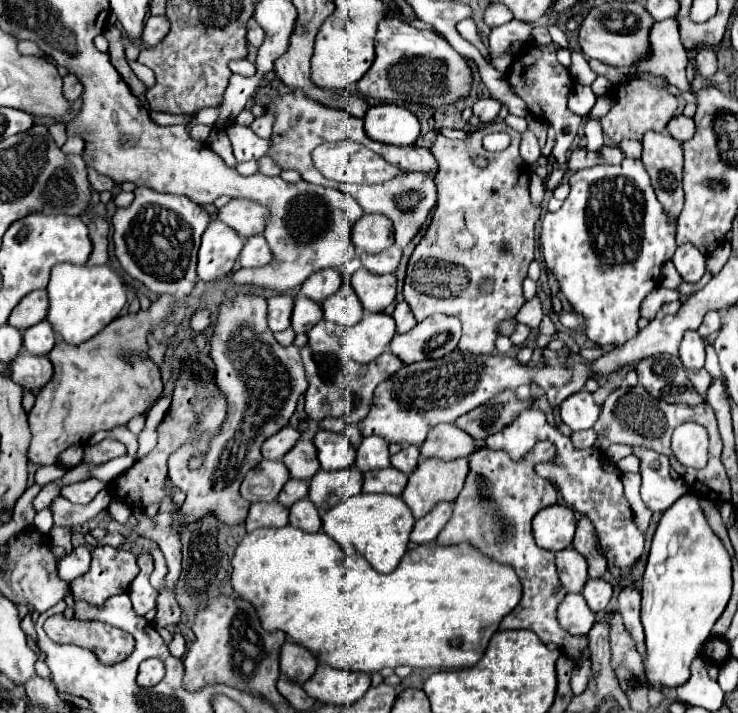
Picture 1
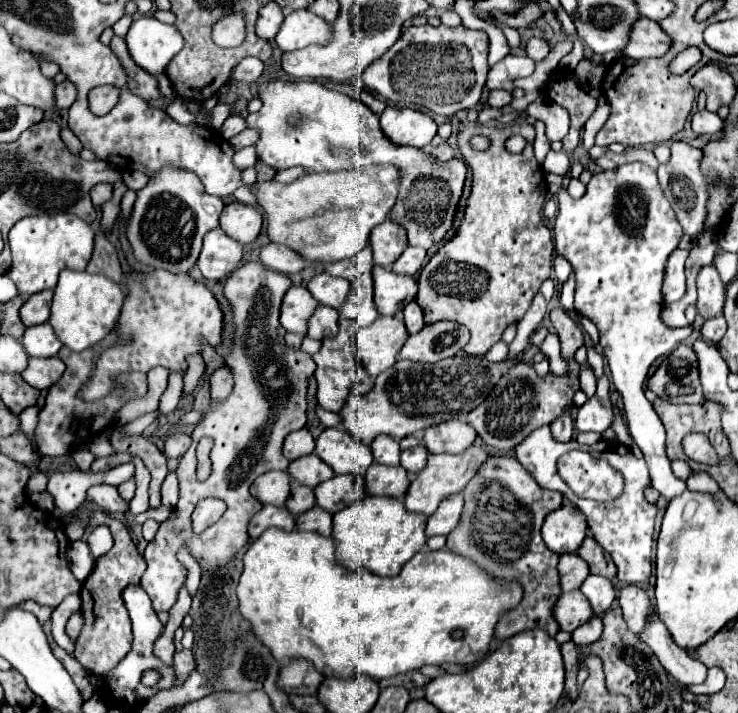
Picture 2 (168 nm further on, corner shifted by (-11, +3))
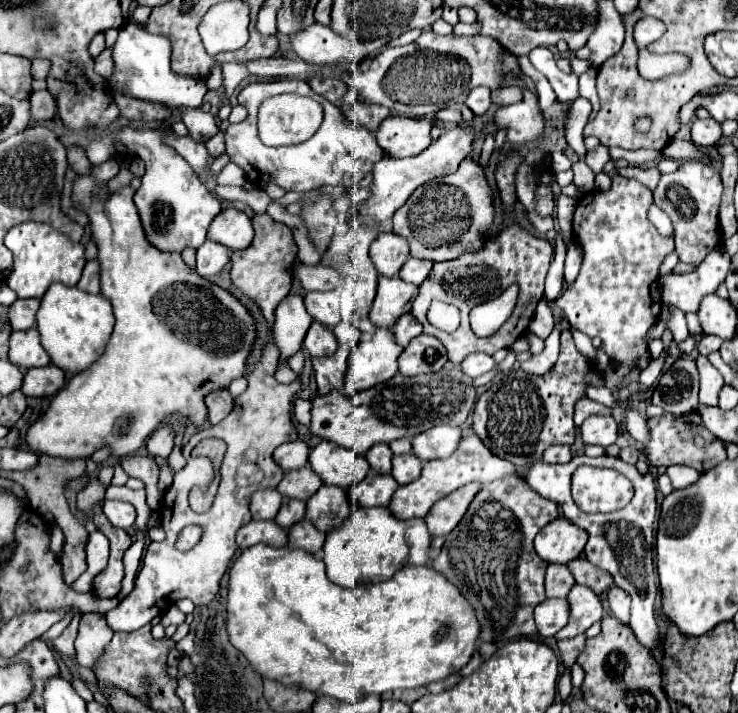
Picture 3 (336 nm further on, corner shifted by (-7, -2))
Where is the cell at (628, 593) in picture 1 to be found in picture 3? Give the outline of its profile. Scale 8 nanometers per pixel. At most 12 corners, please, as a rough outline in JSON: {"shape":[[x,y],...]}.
{"shape":[[620,587],[608,589],[612,615],[624,625],[630,619],[632,599]]}

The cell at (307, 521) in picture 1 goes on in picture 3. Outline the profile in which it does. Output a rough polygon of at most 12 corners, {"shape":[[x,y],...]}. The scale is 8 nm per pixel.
{"shape":[[308,519],[288,529],[288,545],[320,553],[326,535]]}

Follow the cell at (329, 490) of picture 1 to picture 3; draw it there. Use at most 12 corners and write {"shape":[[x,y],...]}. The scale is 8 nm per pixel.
{"shape":[[322,485],[306,501],[306,517],[330,531],[350,515],[342,487]]}

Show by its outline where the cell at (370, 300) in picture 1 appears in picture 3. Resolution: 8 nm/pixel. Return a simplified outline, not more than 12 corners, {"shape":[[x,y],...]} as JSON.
{"shape":[[378,277],[370,309],[376,327],[410,311],[418,287]]}

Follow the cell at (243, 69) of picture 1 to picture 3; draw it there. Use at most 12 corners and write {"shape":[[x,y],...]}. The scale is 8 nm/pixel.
{"shape":[[224,63],[222,79],[227,97],[248,79],[246,65]]}

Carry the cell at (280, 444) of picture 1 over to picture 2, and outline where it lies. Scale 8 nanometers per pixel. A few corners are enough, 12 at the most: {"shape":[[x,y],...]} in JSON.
{"shape":[[306,428],[286,436],[288,460],[314,452],[314,438]]}

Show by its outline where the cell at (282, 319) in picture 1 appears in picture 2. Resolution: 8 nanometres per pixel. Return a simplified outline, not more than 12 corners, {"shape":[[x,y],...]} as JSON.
{"shape":[[292,286],[282,300],[280,324],[306,334],[318,302]]}

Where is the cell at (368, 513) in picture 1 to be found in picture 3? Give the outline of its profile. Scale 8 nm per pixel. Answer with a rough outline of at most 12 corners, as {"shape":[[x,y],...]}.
{"shape":[[358,507],[322,559],[342,587],[424,565],[424,519]]}

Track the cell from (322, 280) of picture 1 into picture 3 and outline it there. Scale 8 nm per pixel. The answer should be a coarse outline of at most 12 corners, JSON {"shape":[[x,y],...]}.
{"shape":[[332,291],[306,293],[308,313],[334,327],[340,321],[340,295]]}

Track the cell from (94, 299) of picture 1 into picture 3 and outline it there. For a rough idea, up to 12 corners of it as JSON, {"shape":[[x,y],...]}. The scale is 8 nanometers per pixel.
{"shape":[[52,283],[38,331],[54,365],[84,371],[114,327],[100,293]]}

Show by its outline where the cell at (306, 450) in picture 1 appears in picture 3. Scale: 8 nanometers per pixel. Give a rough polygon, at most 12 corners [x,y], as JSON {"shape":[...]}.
{"shape":[[312,467],[288,471],[278,489],[308,501],[324,481]]}

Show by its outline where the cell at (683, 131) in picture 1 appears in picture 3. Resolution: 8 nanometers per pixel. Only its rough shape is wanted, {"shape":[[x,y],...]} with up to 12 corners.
{"shape":[[696,119],[692,123],[692,143],[712,147],[722,137],[720,123]]}

